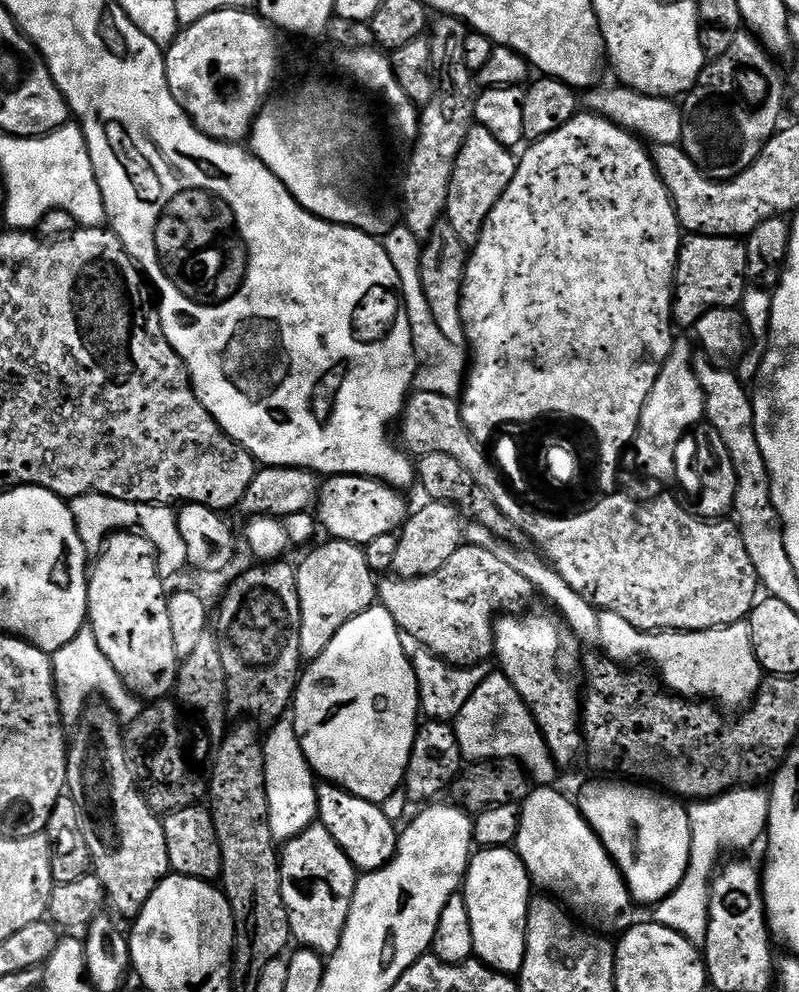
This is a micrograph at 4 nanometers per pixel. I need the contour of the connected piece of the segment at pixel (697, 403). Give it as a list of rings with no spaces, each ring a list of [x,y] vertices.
[[[677,339],[654,382],[642,410],[640,429],[636,432],[634,449],[640,459],[639,467],[648,475],[670,481],[676,472],[676,447],[684,435],[691,433],[705,419],[704,391],[698,382],[694,351],[686,341]]]

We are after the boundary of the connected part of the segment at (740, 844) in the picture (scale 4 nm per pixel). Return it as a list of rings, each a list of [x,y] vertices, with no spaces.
[[[737,786],[731,792],[712,800],[693,803],[688,808],[692,831],[688,869],[680,885],[665,900],[655,905],[655,923],[673,928],[694,945],[704,945],[708,933],[708,890],[721,863],[720,855],[723,852],[739,853],[736,852],[739,848],[750,847],[768,831],[769,793],[762,789],[760,786]]]

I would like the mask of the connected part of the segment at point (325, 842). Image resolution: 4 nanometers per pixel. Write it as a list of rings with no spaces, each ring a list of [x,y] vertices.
[[[319,822],[309,825],[306,830],[302,830],[302,834],[283,841],[278,855],[280,857],[280,877],[282,878],[282,902],[286,902],[292,940],[297,945],[314,949],[325,958],[333,956],[338,950],[342,930],[350,914],[350,902],[354,898],[358,879],[357,868],[350,862],[350,858],[346,858],[342,846],[334,842],[330,830],[326,830],[326,826]]]

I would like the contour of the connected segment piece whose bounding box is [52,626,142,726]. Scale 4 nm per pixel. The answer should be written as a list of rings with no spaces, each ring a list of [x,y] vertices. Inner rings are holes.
[[[85,626],[72,641],[54,653],[52,673],[56,679],[56,697],[65,725],[75,725],[95,696],[104,699],[118,713],[121,721],[131,722],[138,718],[142,707],[141,701],[124,685],[114,666],[110,666],[110,658],[102,654],[102,646],[98,646],[91,627]]]

